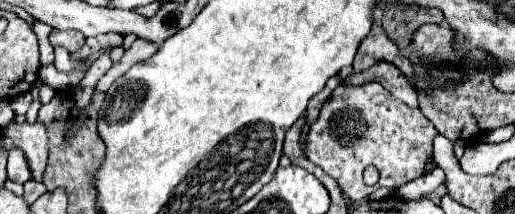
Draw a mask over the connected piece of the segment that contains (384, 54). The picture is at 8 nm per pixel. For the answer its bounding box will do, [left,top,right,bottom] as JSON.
[339,24,411,80]

